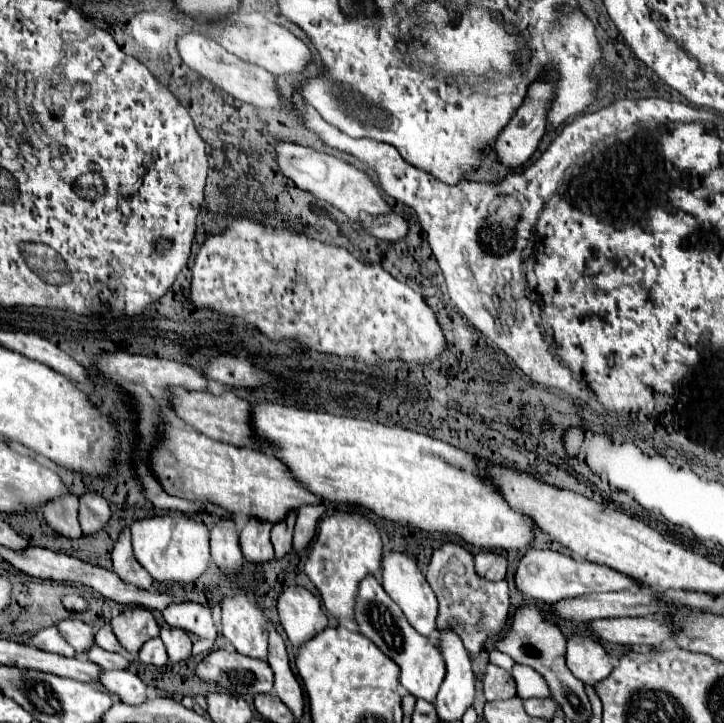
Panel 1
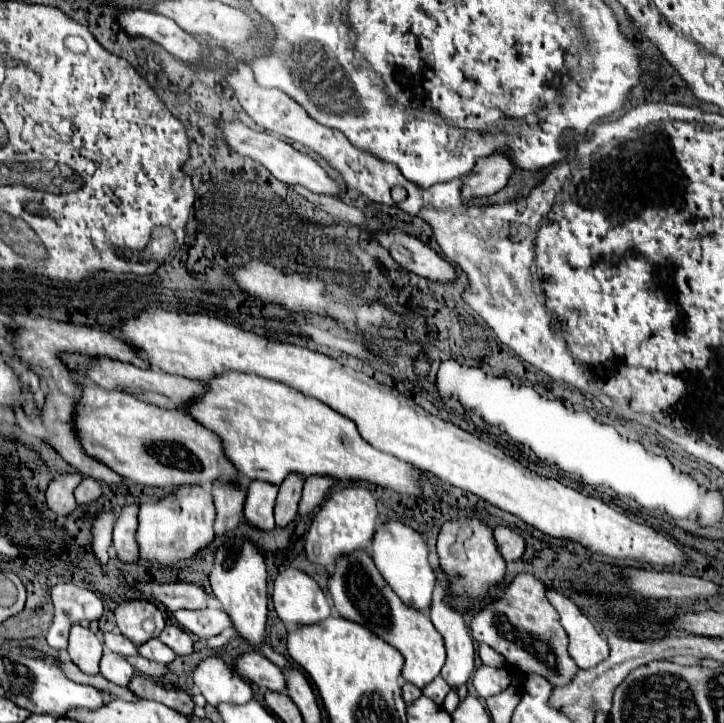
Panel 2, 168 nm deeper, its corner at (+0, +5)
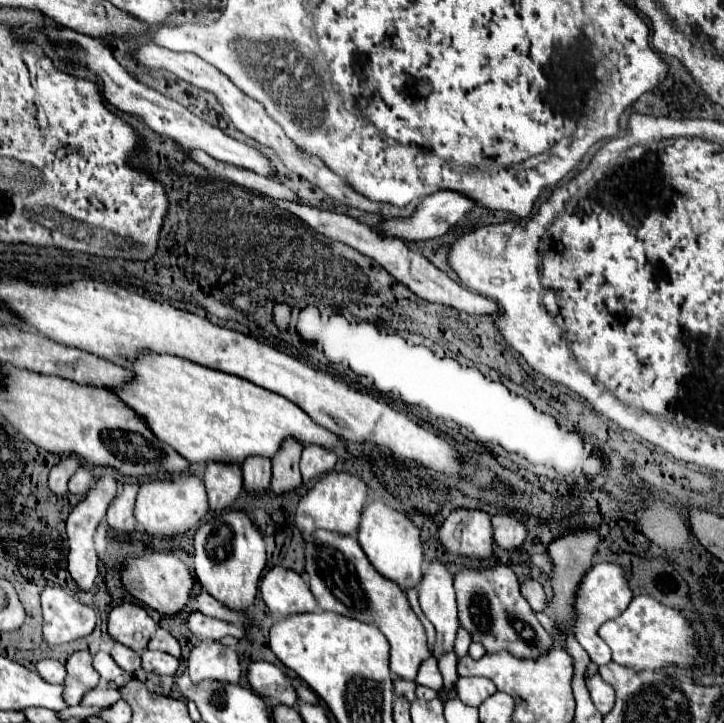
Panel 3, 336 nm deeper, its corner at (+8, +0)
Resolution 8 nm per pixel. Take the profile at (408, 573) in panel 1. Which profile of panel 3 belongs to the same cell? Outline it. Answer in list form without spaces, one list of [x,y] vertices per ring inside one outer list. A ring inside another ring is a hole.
[[[370,503],[360,521],[360,531],[358,531],[358,543],[364,549],[366,557],[374,565],[374,569],[384,575],[386,579],[394,581],[402,591],[412,589],[418,585],[424,577],[424,555],[422,555],[422,541],[420,541],[420,531],[412,525],[408,517],[402,513],[396,513],[394,509],[386,507],[384,503]]]

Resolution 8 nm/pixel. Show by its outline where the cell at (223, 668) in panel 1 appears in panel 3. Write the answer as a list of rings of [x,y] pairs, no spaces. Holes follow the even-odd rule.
[[[256,661],[248,667],[248,683],[250,687],[264,699],[272,699],[282,705],[296,705],[298,697],[294,693],[294,687],[288,683],[286,675],[272,663]]]

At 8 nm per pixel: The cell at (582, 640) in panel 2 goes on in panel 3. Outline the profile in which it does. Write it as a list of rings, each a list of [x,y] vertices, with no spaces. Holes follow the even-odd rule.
[[[530,579],[530,581],[526,581],[524,585],[522,585],[522,595],[524,595],[524,599],[530,603],[530,607],[534,609],[534,611],[544,611],[546,609],[546,605],[548,605],[548,601],[550,601],[550,595],[544,591],[544,587],[538,583],[538,581],[534,581],[534,579]]]

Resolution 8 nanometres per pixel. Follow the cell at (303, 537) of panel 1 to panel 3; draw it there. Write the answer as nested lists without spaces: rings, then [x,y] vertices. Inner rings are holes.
[[[306,447],[302,451],[302,461],[300,461],[300,473],[302,473],[302,483],[308,485],[320,477],[324,477],[326,473],[330,473],[334,469],[338,461],[338,455],[334,451],[322,449],[322,447]]]

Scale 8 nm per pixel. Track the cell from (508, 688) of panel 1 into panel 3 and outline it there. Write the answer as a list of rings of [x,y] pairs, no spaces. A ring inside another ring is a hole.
[[[460,677],[456,683],[458,697],[472,707],[478,707],[484,699],[496,693],[496,685],[486,677]]]

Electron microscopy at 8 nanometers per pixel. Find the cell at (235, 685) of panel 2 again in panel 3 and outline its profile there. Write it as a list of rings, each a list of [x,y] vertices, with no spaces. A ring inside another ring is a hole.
[[[218,641],[198,643],[188,657],[188,669],[194,683],[214,679],[234,685],[240,679],[240,663],[236,651],[232,647],[220,645]]]

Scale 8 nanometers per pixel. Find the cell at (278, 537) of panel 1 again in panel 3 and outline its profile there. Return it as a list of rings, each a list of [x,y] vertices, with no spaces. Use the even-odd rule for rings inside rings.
[[[286,441],[278,455],[272,459],[272,491],[276,495],[294,491],[300,487],[300,471],[298,471],[298,461],[300,461],[302,447],[296,441]]]

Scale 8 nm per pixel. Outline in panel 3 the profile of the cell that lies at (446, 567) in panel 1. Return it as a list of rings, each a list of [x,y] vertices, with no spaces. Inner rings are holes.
[[[454,511],[438,529],[438,539],[446,553],[488,561],[494,557],[490,515],[482,511]]]

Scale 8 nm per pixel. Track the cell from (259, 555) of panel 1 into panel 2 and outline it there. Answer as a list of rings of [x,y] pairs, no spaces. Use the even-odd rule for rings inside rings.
[[[262,480],[248,482],[248,496],[244,504],[246,520],[262,530],[272,530],[274,524],[274,502],[276,502],[278,486]]]

